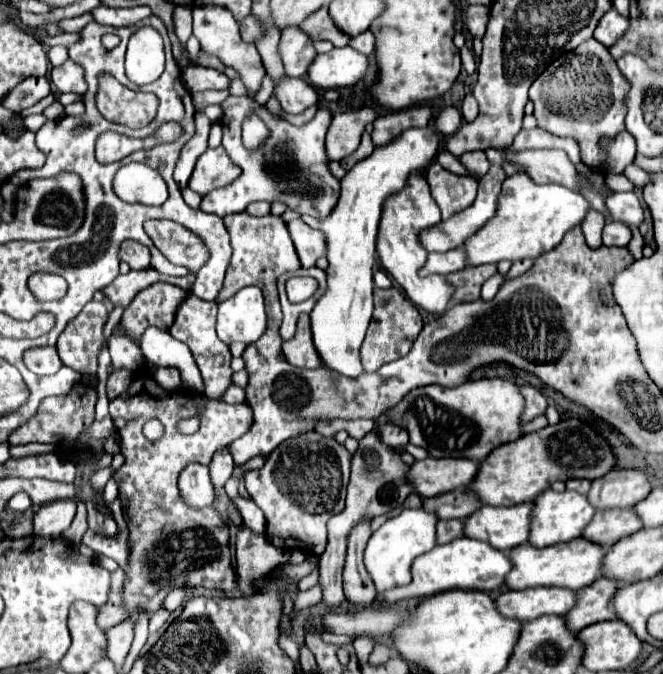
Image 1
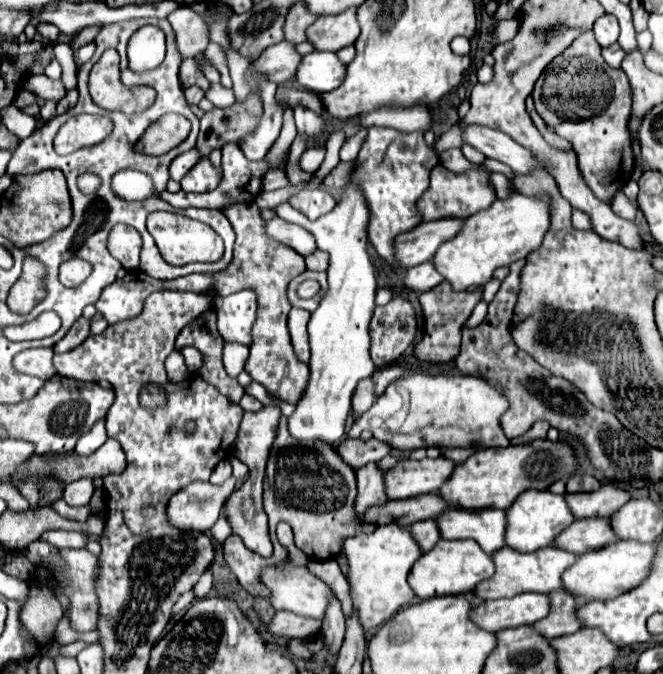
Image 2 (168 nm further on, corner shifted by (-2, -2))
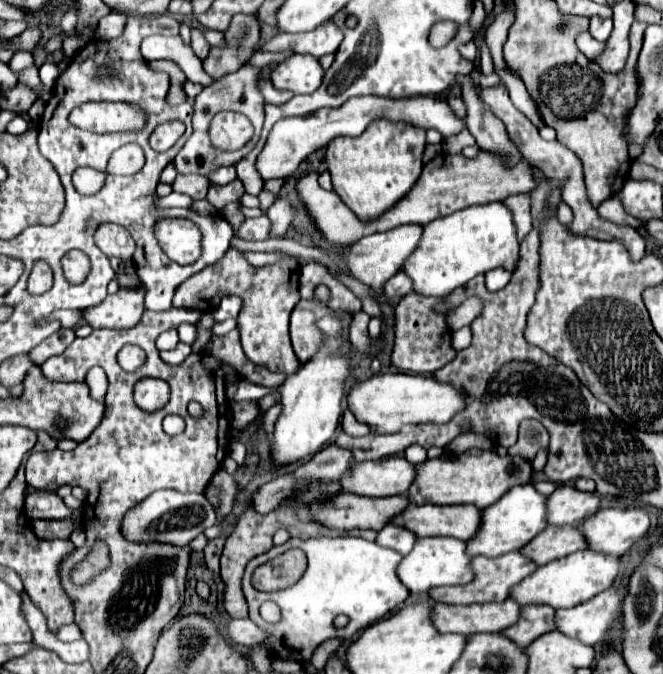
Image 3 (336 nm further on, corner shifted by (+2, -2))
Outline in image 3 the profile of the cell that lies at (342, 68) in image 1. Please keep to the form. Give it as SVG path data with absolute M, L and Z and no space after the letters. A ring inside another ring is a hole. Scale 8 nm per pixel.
M292 55L272 71L272 83L276 89L300 93L314 93L324 79L324 69L316 57Z

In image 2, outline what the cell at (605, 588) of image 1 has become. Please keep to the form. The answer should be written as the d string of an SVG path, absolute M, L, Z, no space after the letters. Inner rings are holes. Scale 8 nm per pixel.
M552 591L548 593L548 597L550 597L550 613L532 625L534 631L546 639L576 633L582 627L576 621L576 605L580 599L576 599L566 591Z

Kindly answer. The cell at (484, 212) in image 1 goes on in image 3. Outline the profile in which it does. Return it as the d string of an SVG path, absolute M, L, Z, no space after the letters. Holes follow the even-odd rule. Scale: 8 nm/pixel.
M400 225L396 229L384 231L384 233L374 233L368 237L362 237L360 241L356 241L346 257L346 263L352 271L352 275L356 279L360 279L364 285L372 287L376 291L376 295L382 295L382 287L384 281L388 281L390 277L394 277L404 261L410 257L412 251L416 251L416 245L420 243L420 233L422 233L422 225Z

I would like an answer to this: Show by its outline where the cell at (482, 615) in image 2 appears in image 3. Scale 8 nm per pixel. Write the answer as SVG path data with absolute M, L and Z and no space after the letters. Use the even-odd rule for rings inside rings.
M514 599L500 603L476 605L434 605L434 625L440 633L498 633L512 627L522 613L522 605Z

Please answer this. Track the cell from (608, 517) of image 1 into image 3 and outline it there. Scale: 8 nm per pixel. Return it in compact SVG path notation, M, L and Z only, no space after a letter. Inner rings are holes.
M548 525L538 537L534 537L524 547L524 555L530 557L532 561L536 561L538 565L544 565L544 563L562 559L574 551L586 549L586 545L588 545L588 541L578 527Z

